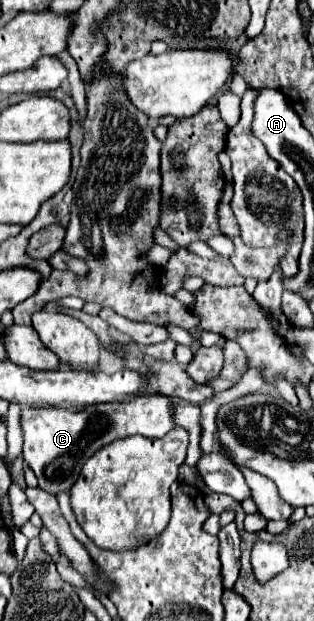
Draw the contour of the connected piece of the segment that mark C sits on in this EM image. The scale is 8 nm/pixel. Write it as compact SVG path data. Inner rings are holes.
M135 396L129 402L109 402L109 404L91 404L81 408L79 412L71 412L71 408L55 408L55 406L39 406L39 408L23 408L21 430L23 430L23 456L29 468L35 472L39 480L39 488L57 494L61 490L69 490L85 460L91 458L99 448L107 446L117 438L127 438L133 434L163 438L169 430L175 428L173 414L175 402L167 396Z

